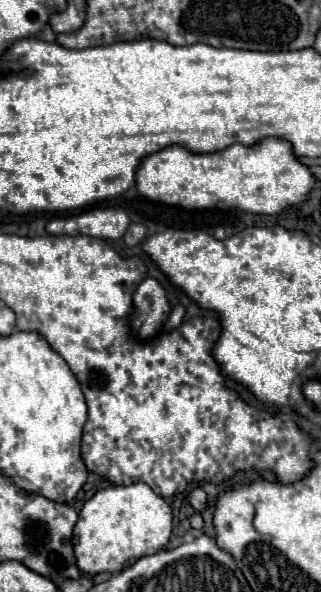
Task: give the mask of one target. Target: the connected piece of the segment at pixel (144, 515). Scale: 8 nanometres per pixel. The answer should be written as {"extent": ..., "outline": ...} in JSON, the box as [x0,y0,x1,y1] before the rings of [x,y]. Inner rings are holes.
{"extent":[73,483,171,575],"outline":[[[145,483],[97,491],[81,507],[73,527],[73,551],[79,571],[87,575],[105,571],[115,573],[143,555],[153,555],[163,549],[171,537],[171,517],[171,507]]]}

